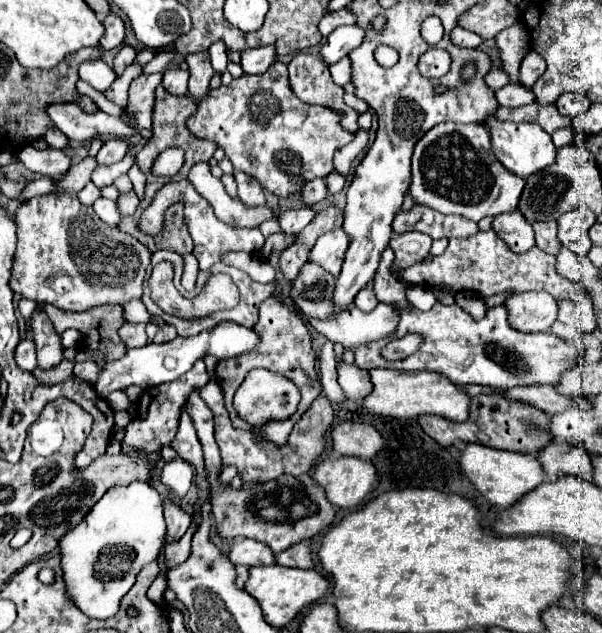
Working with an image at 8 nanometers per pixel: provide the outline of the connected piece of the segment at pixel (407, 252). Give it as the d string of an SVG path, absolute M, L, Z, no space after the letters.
M406 232L406 234L392 236L390 246L396 254L394 264L400 270L404 270L404 268L424 262L428 258L432 240L430 240L430 236L422 236L422 232Z

